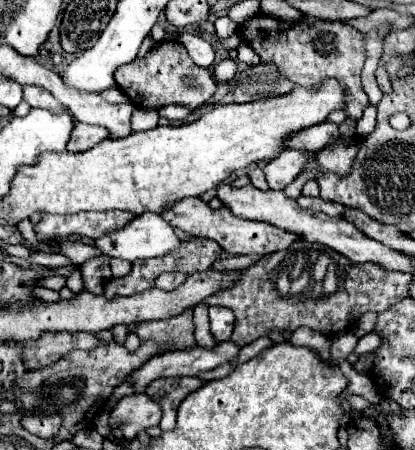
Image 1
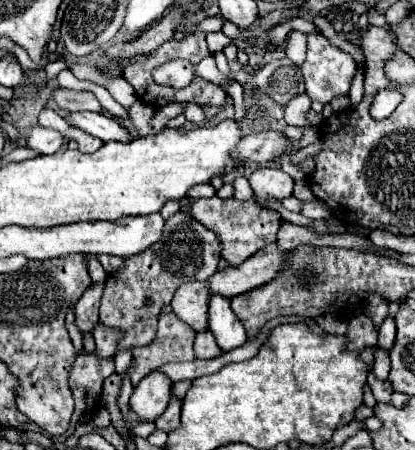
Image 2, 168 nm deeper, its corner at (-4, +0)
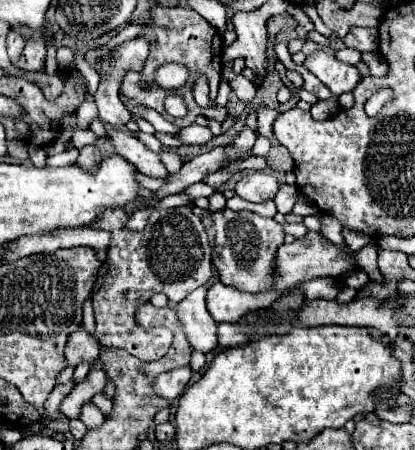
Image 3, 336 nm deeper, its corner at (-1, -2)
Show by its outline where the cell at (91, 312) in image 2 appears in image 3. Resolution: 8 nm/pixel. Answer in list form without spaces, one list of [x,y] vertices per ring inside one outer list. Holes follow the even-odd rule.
[[[77,326],[73,334],[69,336],[69,342],[65,346],[65,358],[69,366],[77,366],[79,362],[95,362],[99,358],[99,342],[93,334],[85,330],[85,326]]]

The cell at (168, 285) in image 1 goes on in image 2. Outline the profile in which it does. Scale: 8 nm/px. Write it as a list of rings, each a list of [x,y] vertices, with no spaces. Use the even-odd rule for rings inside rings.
[[[192,282],[182,284],[180,290],[176,290],[170,306],[172,312],[194,332],[204,332],[208,330],[208,302],[210,302],[208,284]]]

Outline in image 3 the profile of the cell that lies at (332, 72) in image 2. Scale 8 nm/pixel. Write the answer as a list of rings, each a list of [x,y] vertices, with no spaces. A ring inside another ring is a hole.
[[[323,50],[309,54],[303,66],[311,74],[315,74],[335,96],[341,96],[343,92],[351,92],[361,80],[355,66],[343,64],[331,52],[323,52]]]

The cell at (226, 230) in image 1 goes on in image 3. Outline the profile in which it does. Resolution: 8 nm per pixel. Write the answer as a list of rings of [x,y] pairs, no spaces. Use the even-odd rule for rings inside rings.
[[[223,208],[211,216],[203,218],[209,242],[213,246],[213,264],[219,270],[221,282],[235,286],[245,292],[263,292],[271,284],[271,270],[275,250],[283,244],[283,228],[273,218],[259,216],[249,210],[229,210]]]

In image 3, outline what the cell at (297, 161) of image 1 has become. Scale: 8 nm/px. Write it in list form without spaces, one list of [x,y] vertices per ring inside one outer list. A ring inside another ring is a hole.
[[[253,172],[243,176],[237,184],[235,184],[235,192],[237,196],[249,200],[249,202],[265,202],[265,200],[273,200],[275,194],[279,190],[279,182],[273,174],[269,172]]]

